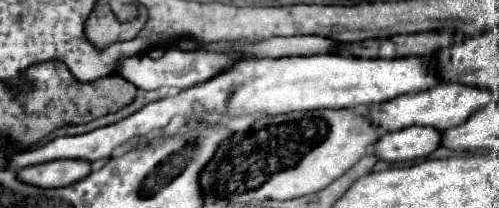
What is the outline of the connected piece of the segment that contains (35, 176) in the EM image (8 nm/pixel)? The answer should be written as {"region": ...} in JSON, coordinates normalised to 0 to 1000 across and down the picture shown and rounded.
{"region":[[[116,764],[100,784],[64,793],[36,822],[36,851],[44,880],[88,899],[88,909],[112,909],[144,889],[160,861],[168,861],[184,822],[176,774],[164,764]]]}

